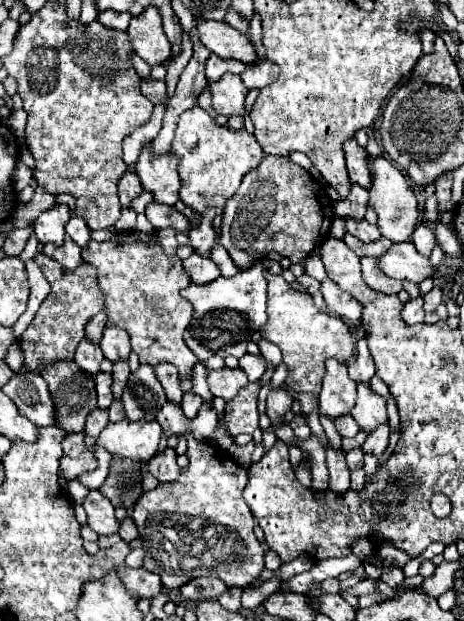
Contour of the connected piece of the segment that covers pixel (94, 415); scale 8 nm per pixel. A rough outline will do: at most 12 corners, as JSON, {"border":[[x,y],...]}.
{"border":[[94,408],[86,418],[86,446],[108,424],[108,410]]}

